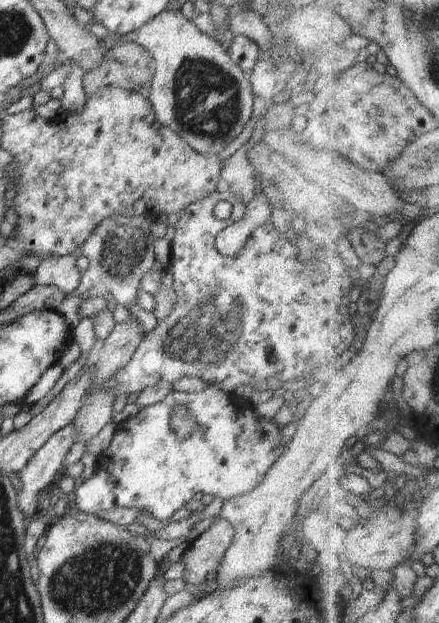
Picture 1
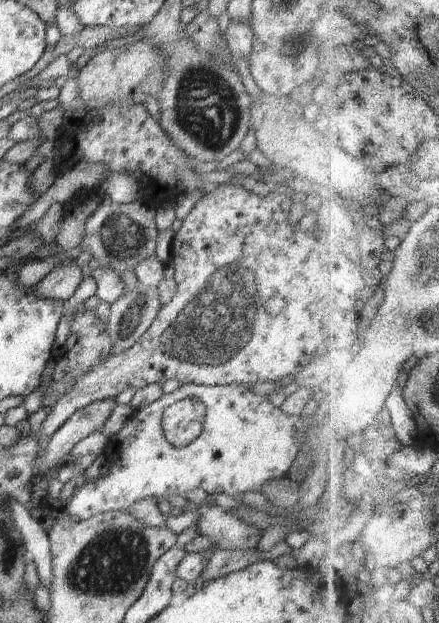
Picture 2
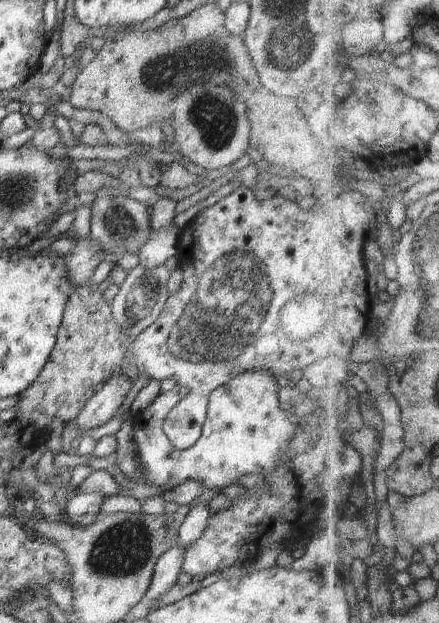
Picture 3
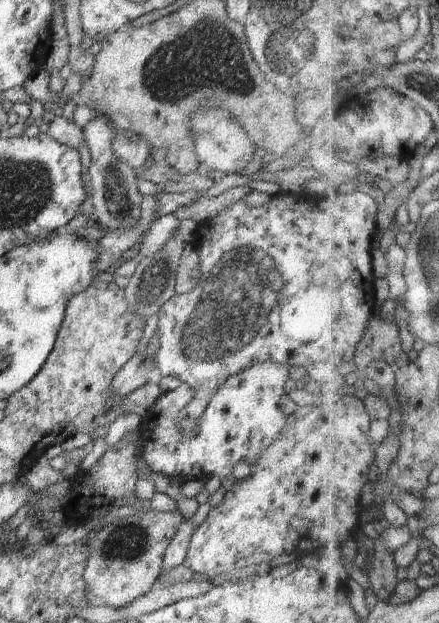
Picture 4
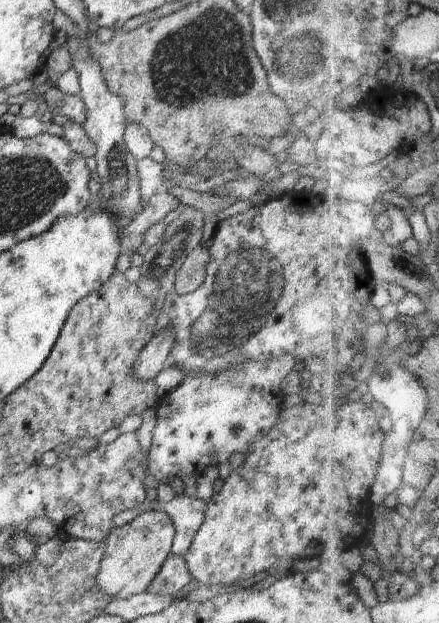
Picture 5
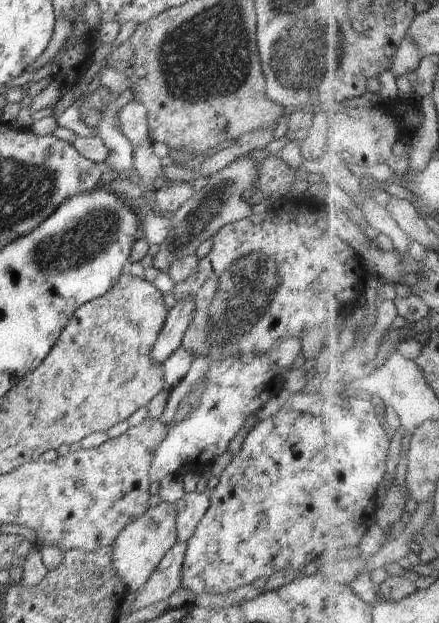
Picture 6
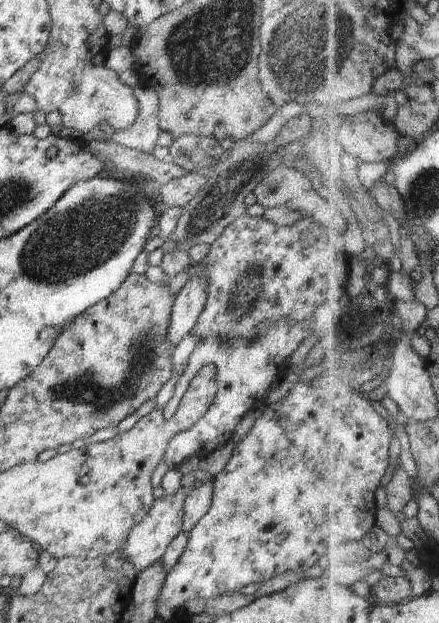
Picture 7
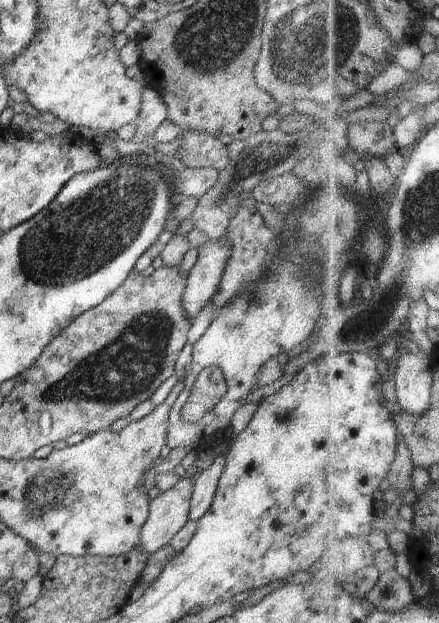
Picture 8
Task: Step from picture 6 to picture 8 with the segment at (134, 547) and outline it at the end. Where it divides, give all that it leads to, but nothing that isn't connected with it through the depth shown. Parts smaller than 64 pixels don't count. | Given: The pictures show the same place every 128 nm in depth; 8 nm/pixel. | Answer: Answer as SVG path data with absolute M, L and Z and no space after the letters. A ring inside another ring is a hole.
M179 478L168 490L150 500L149 515L140 531L139 544L149 556L165 547L189 521L189 500L194 481Z

